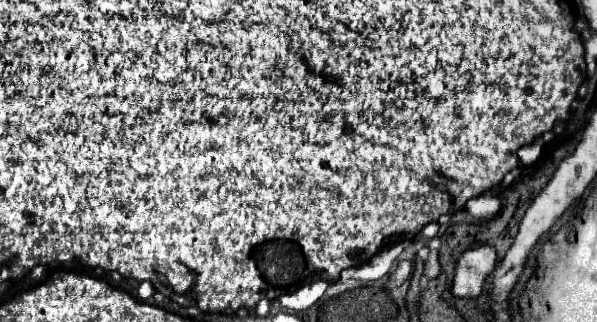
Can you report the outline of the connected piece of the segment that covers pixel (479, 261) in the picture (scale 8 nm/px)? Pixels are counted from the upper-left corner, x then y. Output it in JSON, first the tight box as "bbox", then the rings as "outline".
{"bbox":[453,247,497,297],"outline":[[[479,247],[465,251],[459,257],[453,295],[457,297],[479,297],[487,285],[487,277],[497,267],[497,255],[493,247]]]}

